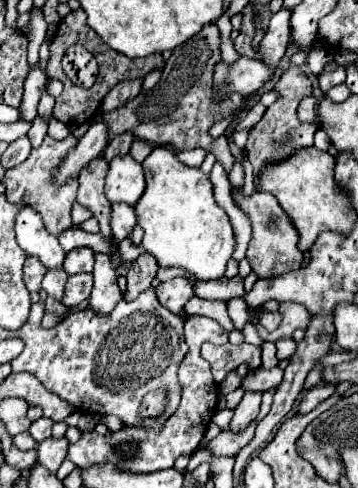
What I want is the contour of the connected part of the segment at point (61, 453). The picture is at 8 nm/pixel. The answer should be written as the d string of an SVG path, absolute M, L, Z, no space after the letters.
M47 438L39 442L37 452L39 452L39 464L43 464L49 472L55 472L61 462L67 458L67 438Z

